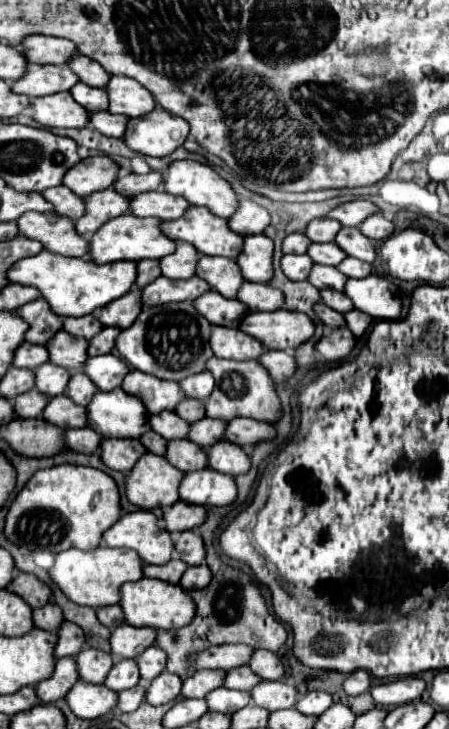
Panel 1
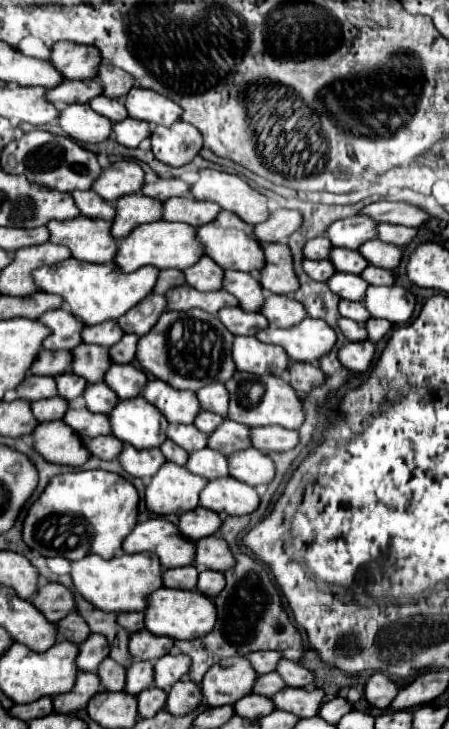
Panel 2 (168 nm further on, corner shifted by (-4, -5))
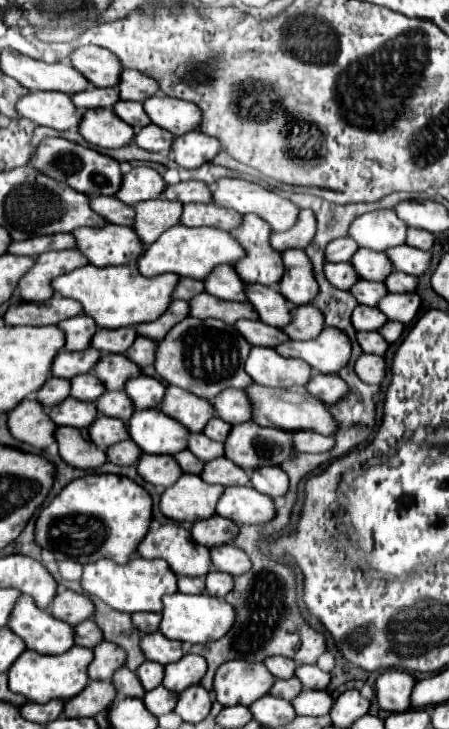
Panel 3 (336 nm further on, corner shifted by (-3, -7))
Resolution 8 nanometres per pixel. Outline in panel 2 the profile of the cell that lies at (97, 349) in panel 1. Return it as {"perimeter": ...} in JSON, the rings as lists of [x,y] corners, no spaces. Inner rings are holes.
{"perimeter":[[[123,335],[121,341],[117,341],[113,347],[109,347],[109,359],[111,363],[131,363],[135,359],[135,345],[137,335]]]}

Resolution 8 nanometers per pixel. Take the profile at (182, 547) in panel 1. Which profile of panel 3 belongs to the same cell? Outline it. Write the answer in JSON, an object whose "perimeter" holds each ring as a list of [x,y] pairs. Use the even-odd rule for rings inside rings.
{"perimeter":[[[232,543],[210,549],[210,555],[212,555],[212,567],[216,571],[224,571],[224,573],[230,573],[234,577],[252,569],[252,561],[248,561],[246,553]]]}

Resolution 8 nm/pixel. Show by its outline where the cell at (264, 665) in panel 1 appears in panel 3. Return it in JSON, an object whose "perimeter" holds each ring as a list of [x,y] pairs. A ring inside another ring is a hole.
{"perimeter":[[[300,665],[296,669],[296,677],[302,681],[304,689],[328,689],[330,673],[324,673],[316,665]]]}

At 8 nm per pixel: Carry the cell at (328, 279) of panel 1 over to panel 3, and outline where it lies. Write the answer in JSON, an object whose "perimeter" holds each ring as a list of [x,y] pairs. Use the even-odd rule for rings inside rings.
{"perimeter":[[[360,279],[350,291],[358,299],[358,303],[370,305],[370,307],[376,307],[380,297],[388,295],[388,289],[384,283],[374,283],[374,281],[364,281],[364,279]]]}

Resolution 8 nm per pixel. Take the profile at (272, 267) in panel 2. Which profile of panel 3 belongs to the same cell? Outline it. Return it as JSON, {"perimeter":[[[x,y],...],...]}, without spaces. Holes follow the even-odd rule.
{"perimeter":[[[288,249],[282,253],[286,273],[278,285],[280,293],[294,305],[310,303],[318,293],[316,279],[312,277],[312,261],[300,249]]]}

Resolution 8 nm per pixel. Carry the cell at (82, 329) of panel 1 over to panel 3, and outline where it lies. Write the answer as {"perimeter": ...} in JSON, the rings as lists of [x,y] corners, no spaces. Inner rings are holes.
{"perimeter":[[[98,329],[92,339],[92,347],[102,353],[126,353],[136,339],[136,329]]]}

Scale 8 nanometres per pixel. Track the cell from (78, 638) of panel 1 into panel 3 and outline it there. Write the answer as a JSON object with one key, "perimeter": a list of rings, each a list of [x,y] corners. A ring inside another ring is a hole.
{"perimeter":[[[104,641],[94,649],[94,661],[88,667],[88,675],[96,681],[110,681],[118,667],[124,667],[124,649]]]}

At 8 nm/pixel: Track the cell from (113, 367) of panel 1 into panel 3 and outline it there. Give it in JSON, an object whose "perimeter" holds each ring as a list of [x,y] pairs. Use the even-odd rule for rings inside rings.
{"perimeter":[[[140,375],[126,383],[126,393],[136,409],[160,407],[160,397],[164,397],[164,389],[166,389],[164,383],[148,375]]]}

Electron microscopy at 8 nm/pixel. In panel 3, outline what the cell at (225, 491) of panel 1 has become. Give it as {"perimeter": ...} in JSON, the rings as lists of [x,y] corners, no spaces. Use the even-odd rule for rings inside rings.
{"perimeter":[[[226,487],[216,511],[238,525],[260,525],[276,517],[274,501],[254,487]]]}

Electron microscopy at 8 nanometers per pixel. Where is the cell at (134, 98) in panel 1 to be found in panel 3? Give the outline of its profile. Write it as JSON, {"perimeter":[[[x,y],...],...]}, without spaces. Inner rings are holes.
{"perimeter":[[[154,95],[144,101],[144,109],[152,117],[152,123],[168,129],[176,137],[200,129],[202,111],[190,101],[174,99],[168,95]]]}

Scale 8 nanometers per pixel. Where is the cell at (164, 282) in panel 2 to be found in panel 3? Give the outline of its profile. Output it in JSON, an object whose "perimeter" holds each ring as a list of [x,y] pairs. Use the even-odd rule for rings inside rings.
{"perimeter":[[[182,277],[182,279],[180,279],[180,285],[178,285],[178,287],[176,287],[176,291],[174,291],[174,299],[190,301],[196,293],[202,293],[202,291],[204,291],[204,283],[202,283],[202,281]]]}

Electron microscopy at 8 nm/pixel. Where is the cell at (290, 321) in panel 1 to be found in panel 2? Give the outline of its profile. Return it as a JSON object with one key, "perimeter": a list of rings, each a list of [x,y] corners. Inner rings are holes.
{"perimeter":[[[305,317],[289,329],[259,329],[257,339],[263,343],[281,345],[293,361],[317,361],[335,345],[335,331],[323,319]]]}

